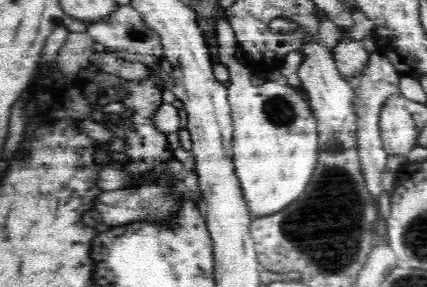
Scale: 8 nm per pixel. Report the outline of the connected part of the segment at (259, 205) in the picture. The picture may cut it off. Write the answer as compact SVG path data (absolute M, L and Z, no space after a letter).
M226 16L217 18L216 44L217 61L225 65L229 71L230 85L227 87L227 98L233 119L232 161L245 203L247 203L250 216L253 218L278 213L306 192L316 169L319 137L313 113L308 109L308 102L301 95L300 90L289 84L280 85L276 81L267 79L262 85L252 85L250 77L253 72L238 62L237 39Z

